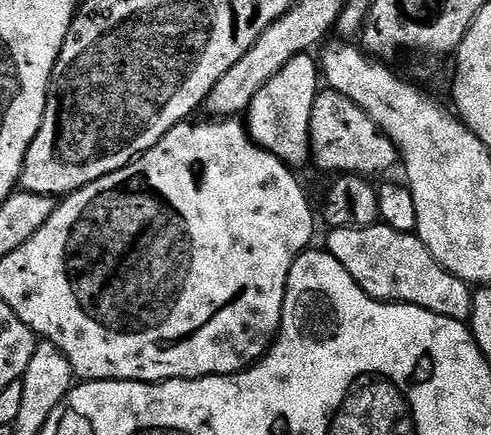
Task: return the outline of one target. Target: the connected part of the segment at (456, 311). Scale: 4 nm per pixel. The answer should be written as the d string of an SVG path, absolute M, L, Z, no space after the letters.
M380 221L370 227L335 227L328 232L323 243L328 251L372 299L383 303L406 303L427 309L439 317L451 317L468 324L473 318L474 288L463 282L455 273L443 269L439 261L412 231L400 231Z

